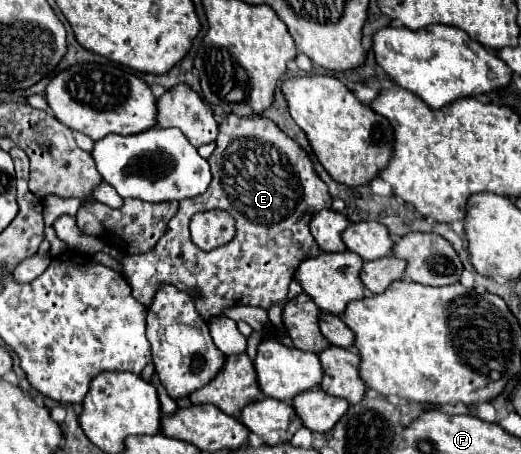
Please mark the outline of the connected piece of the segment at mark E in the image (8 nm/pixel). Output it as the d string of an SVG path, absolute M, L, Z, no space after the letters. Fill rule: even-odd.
M233 114L225 116L223 122L219 124L219 136L215 144L217 146L209 156L211 174L213 174L209 188L201 196L179 202L177 214L169 220L165 234L161 236L161 240L151 252L123 256L125 276L133 290L133 296L145 306L151 304L157 286L167 282L185 292L197 288L201 292L201 300L195 300L195 306L205 320L221 314L223 308L231 308L231 306L269 308L271 304L277 304L287 298L289 284L293 280L293 272L297 270L297 264L301 264L305 256L315 256L319 252L309 232L309 220L315 212L323 208L331 208L331 196L327 192L325 182L315 174L309 154L303 148L297 148L297 144L289 140L289 136L285 136L277 128L277 124L273 124L263 116L249 116L249 118L241 118ZM213 208L225 210L235 218L237 234L229 244L211 252L203 252L191 242L189 220L195 212L207 212Z

